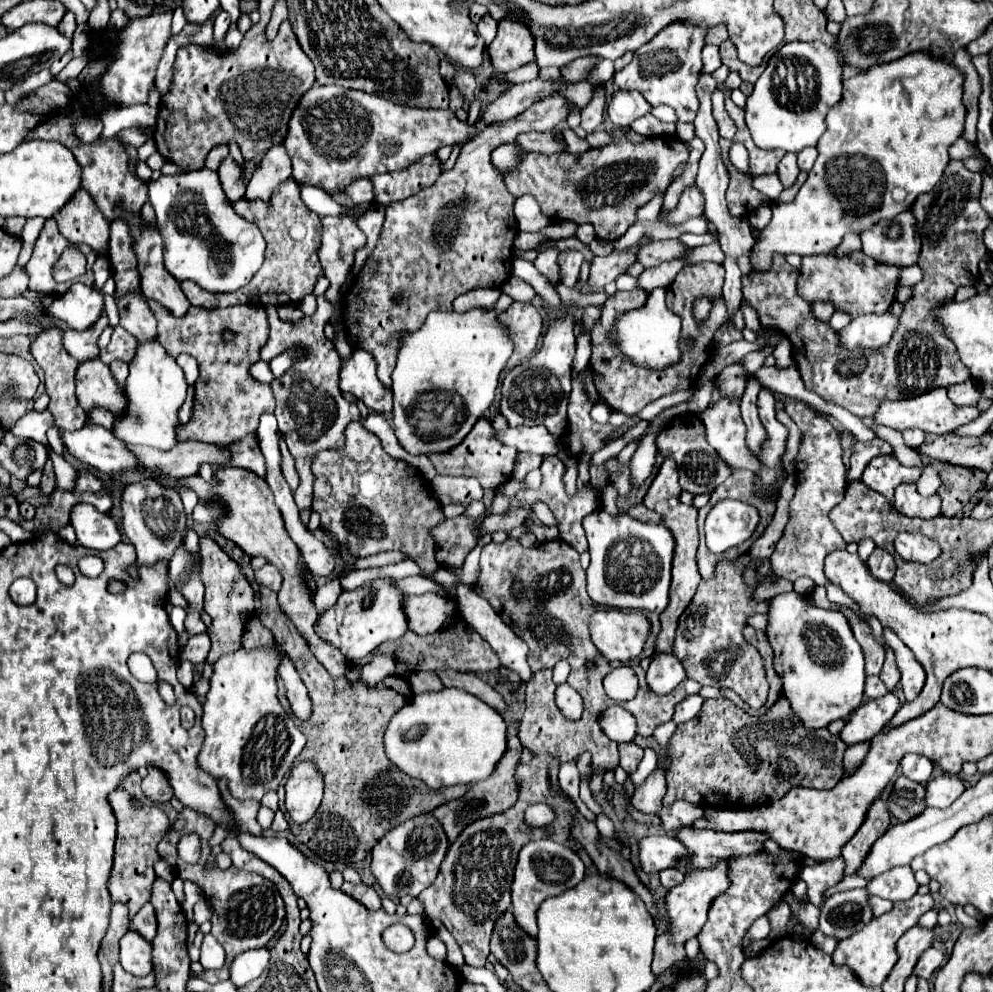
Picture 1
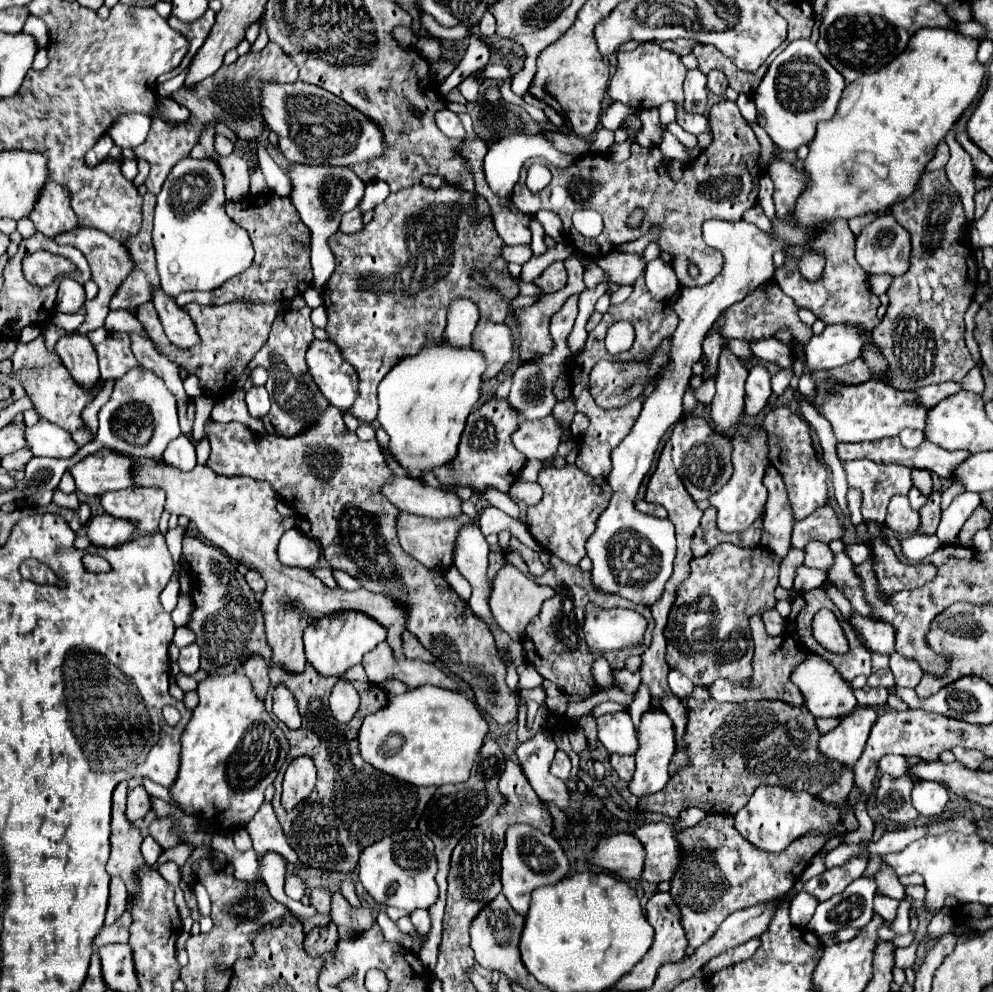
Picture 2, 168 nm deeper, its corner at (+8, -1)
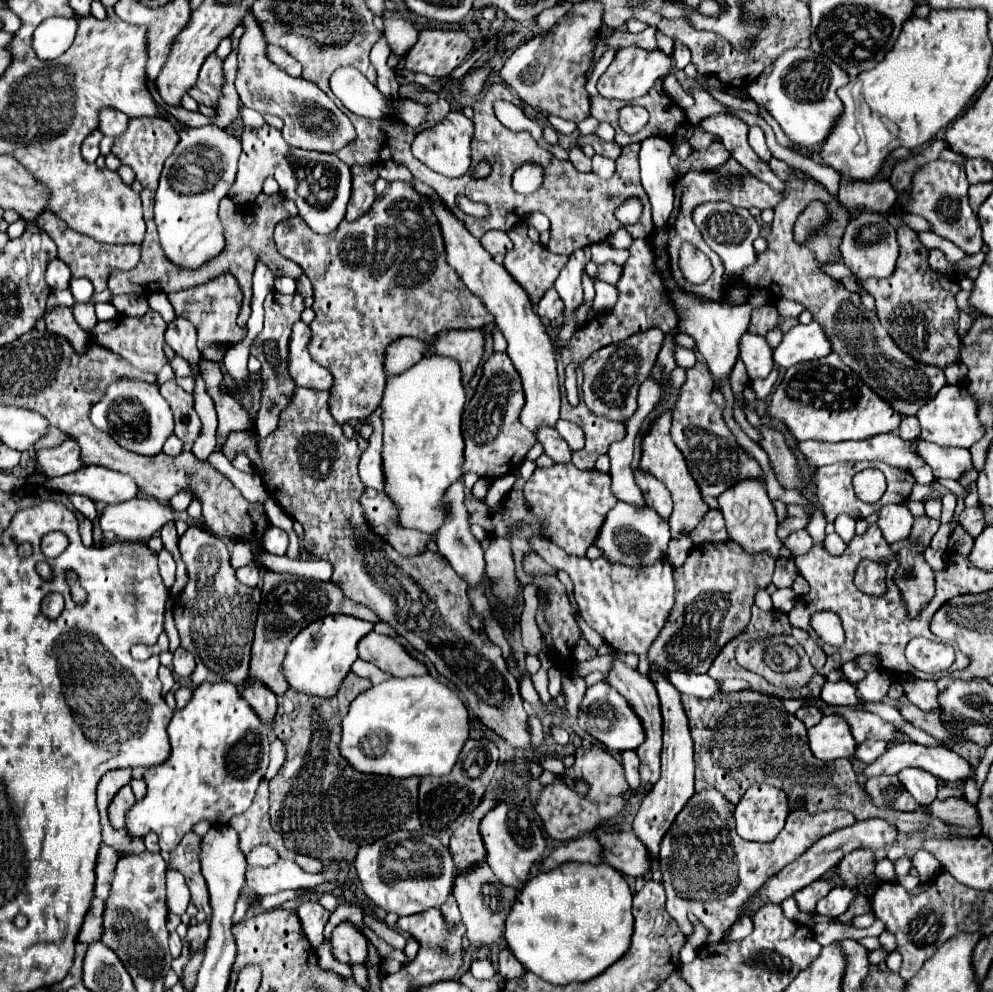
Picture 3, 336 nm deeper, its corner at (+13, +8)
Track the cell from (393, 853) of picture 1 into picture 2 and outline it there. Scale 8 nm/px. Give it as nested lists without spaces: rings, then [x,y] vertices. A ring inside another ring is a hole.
[[[402,830],[394,832],[378,844],[372,844],[360,856],[360,882],[366,892],[380,904],[380,906],[394,906],[406,912],[416,908],[428,908],[438,898],[438,886],[434,882],[436,876],[436,856],[432,840],[416,830]]]

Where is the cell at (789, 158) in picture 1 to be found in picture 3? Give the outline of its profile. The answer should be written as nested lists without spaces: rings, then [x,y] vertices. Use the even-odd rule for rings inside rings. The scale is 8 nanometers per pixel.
[[[791,177],[785,181],[783,201],[775,207],[775,219],[771,231],[767,235],[767,251],[757,253],[757,263],[743,271],[743,279],[753,287],[765,287],[773,291],[777,297],[785,297],[801,303],[805,309],[813,313],[813,321],[821,323],[833,351],[841,357],[841,361],[851,367],[873,393],[891,403],[895,411],[901,411],[903,417],[915,415],[919,407],[929,403],[937,391],[947,385],[943,369],[929,367],[909,359],[889,337],[885,327],[881,327],[877,313],[865,309],[861,297],[857,293],[849,293],[839,281],[827,277],[819,267],[825,261],[839,261],[839,241],[849,223],[849,215],[841,209],[839,199],[831,197],[823,185],[815,179],[801,181]],[[811,201],[821,201],[827,207],[829,219],[823,227],[813,231],[805,243],[795,243],[793,239],[793,223],[805,211]]]

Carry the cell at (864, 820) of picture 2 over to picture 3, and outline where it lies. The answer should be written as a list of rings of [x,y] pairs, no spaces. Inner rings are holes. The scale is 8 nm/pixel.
[[[823,717],[815,727],[807,729],[809,747],[821,761],[835,761],[839,757],[853,757],[855,739],[843,717]]]

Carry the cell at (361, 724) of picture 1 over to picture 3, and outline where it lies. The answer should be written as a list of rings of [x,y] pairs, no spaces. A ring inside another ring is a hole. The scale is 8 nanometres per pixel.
[[[353,671],[343,681],[333,699],[307,697],[289,689],[279,699],[273,733],[287,747],[287,759],[269,781],[271,827],[283,837],[285,847],[321,861],[353,863],[357,849],[365,843],[391,835],[399,829],[419,831],[417,787],[419,779],[393,779],[361,775],[339,753],[341,719],[351,701],[371,687],[369,679],[355,677]]]

